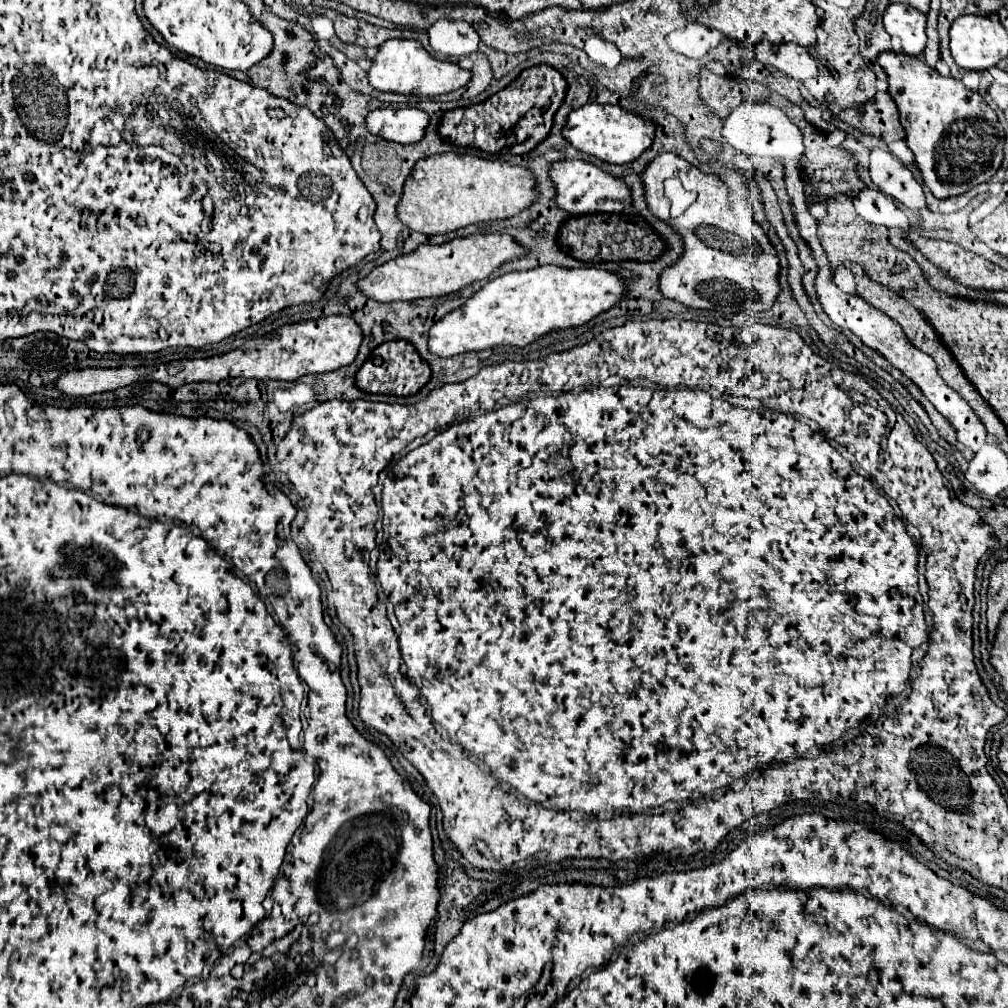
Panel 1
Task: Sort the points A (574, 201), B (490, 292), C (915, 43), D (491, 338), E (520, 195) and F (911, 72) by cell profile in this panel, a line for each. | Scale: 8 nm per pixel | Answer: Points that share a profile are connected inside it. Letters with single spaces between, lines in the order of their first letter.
A
B D
C
E
F

